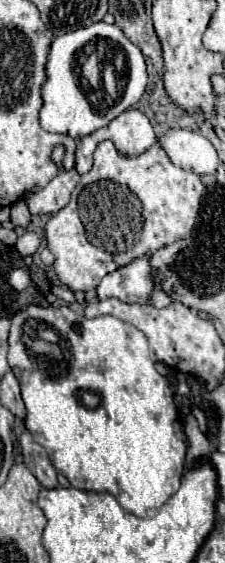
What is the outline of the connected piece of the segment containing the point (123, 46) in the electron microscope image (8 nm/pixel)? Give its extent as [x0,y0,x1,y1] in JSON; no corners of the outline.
[40,21,148,139]

